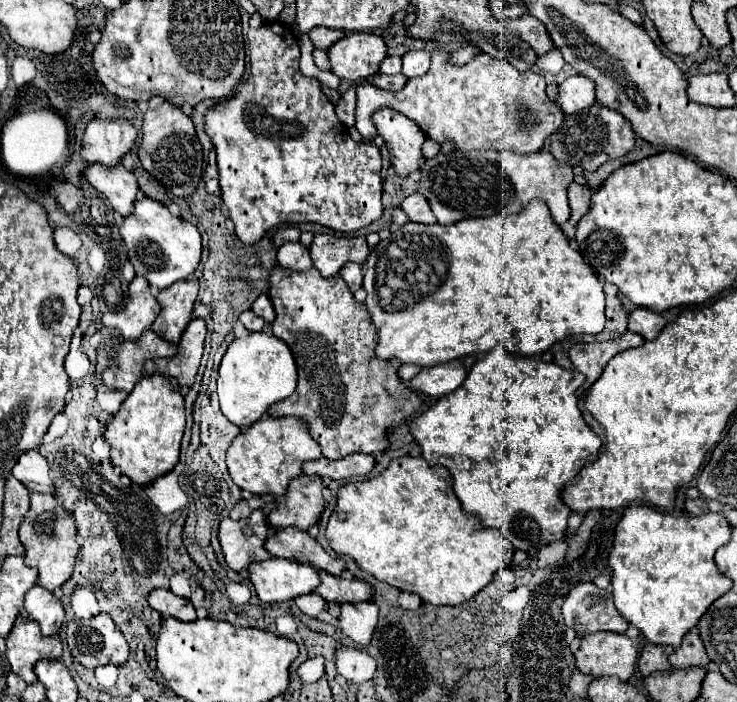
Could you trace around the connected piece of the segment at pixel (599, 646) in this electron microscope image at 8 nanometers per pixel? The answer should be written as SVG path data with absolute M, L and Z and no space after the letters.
M597 632L581 640L581 648L575 654L575 666L579 672L593 678L617 676L627 682L637 666L639 642L615 632Z

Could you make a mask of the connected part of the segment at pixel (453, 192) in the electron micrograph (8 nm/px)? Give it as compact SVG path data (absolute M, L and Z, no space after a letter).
M453 150L453 152L449 152L447 156L445 156L445 154L437 154L437 156L431 158L431 160L421 160L421 174L423 174L423 178L421 178L421 182L419 182L419 192L429 200L431 210L433 210L433 214L437 216L437 222L443 224L443 226L455 224L455 222L465 220L465 218L483 218L483 216L495 216L495 214L503 214L503 216L519 214L533 198L545 200L545 204L547 204L549 210L551 210L551 216L553 216L555 224L559 224L559 226L561 226L563 222L567 222L569 216L571 216L571 208L569 208L569 202L567 202L567 186L569 186L571 180L573 180L571 166L565 164L565 162L555 160L555 156L553 156L551 152L547 152L547 150L541 150L541 152L537 152L537 154L515 154L515 152L507 152L507 150L505 150L505 152L497 152L497 150L485 150L485 152L477 152L477 150L473 150L473 152L457 152L457 150Z

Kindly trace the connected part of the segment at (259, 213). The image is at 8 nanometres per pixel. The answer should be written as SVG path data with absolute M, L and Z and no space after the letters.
M265 22L261 28L249 30L247 40L249 40L249 52L251 52L251 72L249 72L245 84L241 86L241 90L239 90L237 96L233 96L231 100L225 100L225 102L209 108L207 114L205 114L205 130L207 130L209 138L211 138L211 142L215 144L215 152L217 152L221 200L229 208L229 218L235 224L237 238L243 244L257 244L269 230L273 230L277 226L283 226L283 224L315 222L315 224L331 228L331 230L355 232L355 230L359 230L359 228L369 226L371 222L375 222L383 214L383 202L381 202L383 178L381 178L381 152L379 152L379 148L375 144L371 144L371 142L355 142L349 136L347 128L337 118L335 106L331 104L331 100L321 90L319 80L317 78L307 78L307 76L301 74L301 70L299 70L299 46L297 46L297 38L295 38L295 34L289 28L285 28L281 22Z

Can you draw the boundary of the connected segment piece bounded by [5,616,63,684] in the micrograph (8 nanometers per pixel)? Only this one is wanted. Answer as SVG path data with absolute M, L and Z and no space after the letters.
M15 620L7 640L7 658L11 670L21 676L27 684L37 682L33 664L41 658L59 658L63 653L63 644L58 635L45 638L35 620Z

